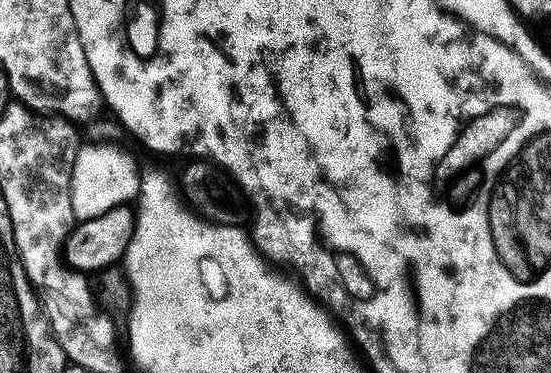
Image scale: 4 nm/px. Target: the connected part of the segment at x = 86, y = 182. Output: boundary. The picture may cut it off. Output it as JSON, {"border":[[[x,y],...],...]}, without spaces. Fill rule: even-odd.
{"border":[[[85,145],[77,151],[75,167],[71,175],[71,207],[78,222],[103,215],[122,202],[129,203],[141,189],[141,177],[133,161],[121,149],[113,145]]]}

